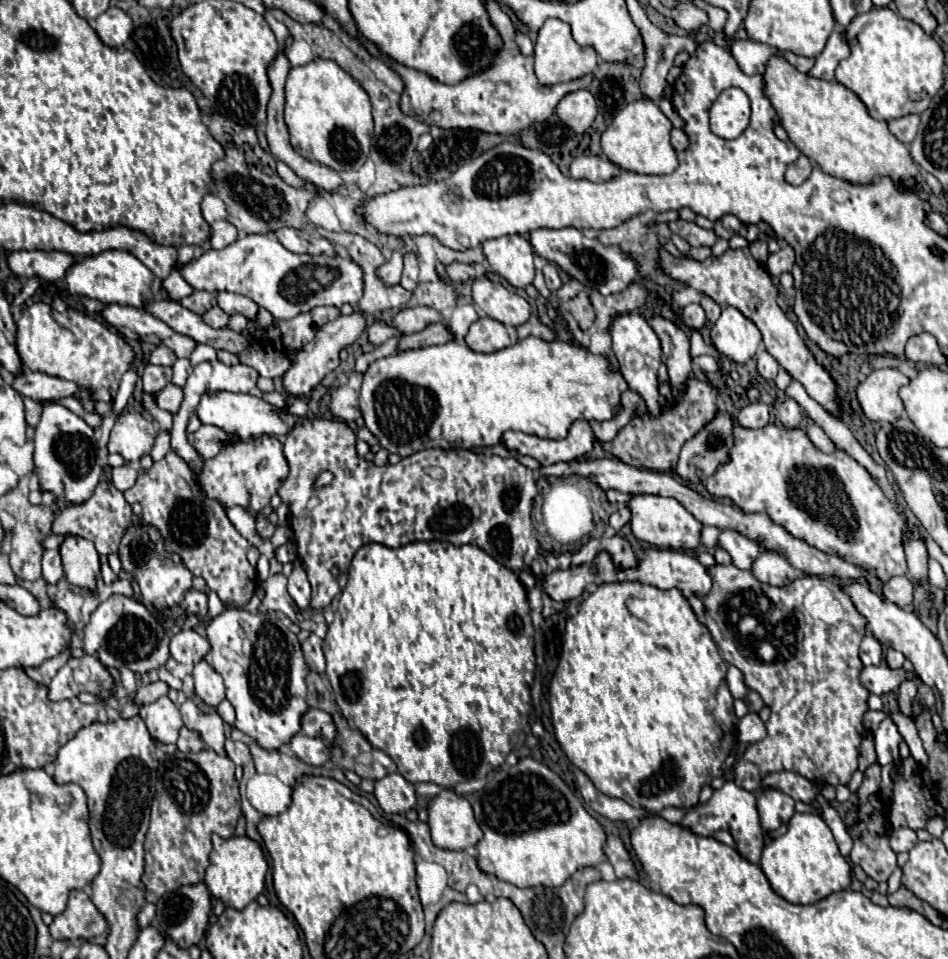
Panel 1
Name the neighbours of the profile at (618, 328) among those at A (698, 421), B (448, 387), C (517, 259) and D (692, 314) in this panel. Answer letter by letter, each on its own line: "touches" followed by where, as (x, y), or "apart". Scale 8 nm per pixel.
A: touches (656, 417)
B: touches (623, 377)
C: apart
D: apart

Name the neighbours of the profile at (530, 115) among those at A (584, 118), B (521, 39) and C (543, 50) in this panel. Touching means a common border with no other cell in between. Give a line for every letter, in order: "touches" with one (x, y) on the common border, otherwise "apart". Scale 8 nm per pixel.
A: touches (567, 94)
B: touches (519, 49)
C: touches (554, 83)

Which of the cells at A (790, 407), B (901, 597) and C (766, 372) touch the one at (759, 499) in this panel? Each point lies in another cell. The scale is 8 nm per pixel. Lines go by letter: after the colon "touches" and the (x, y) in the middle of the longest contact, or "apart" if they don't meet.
A: touches (788, 427)
B: touches (892, 577)
C: apart

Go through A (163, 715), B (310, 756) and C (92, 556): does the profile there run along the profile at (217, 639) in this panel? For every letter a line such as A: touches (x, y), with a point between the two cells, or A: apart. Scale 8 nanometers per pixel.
A: apart
B: touches (292, 737)
C: apart

